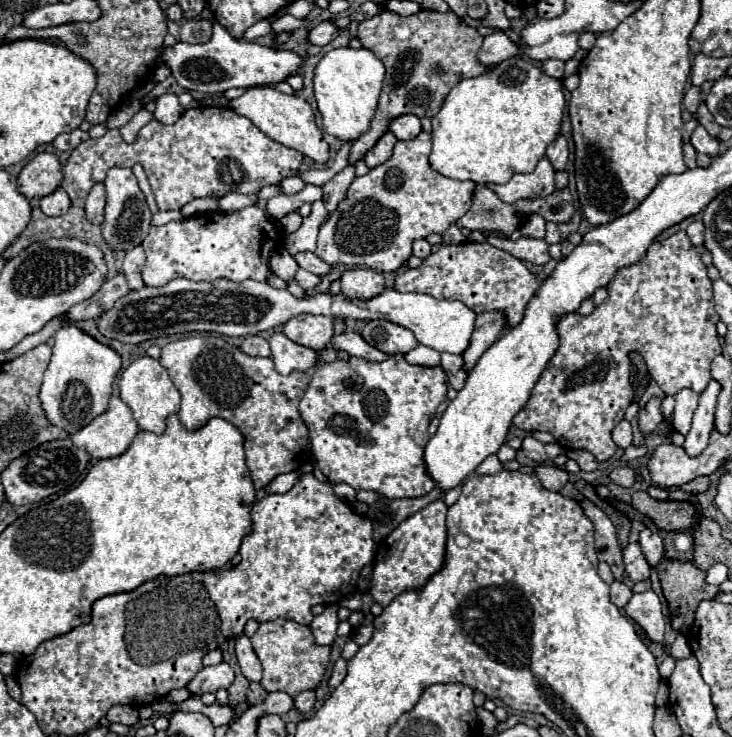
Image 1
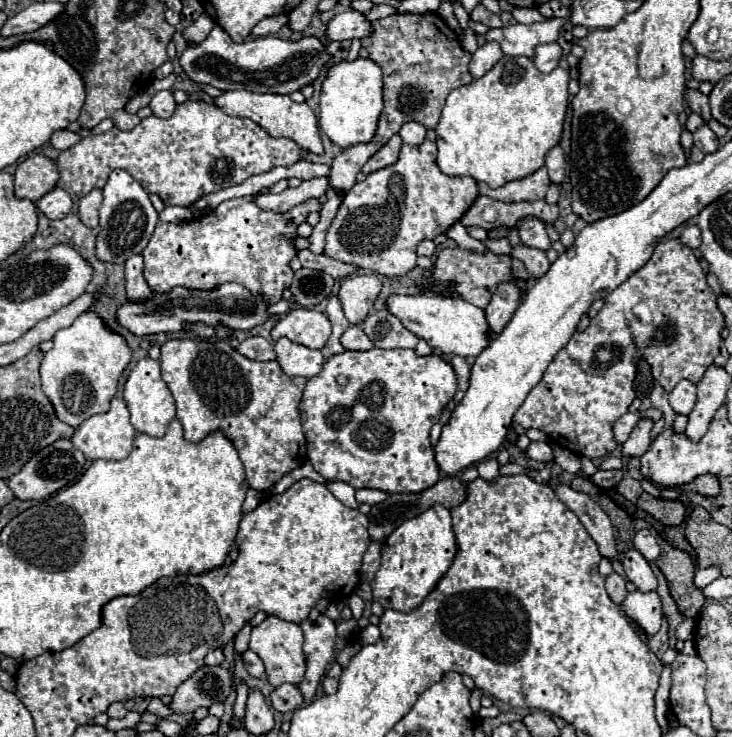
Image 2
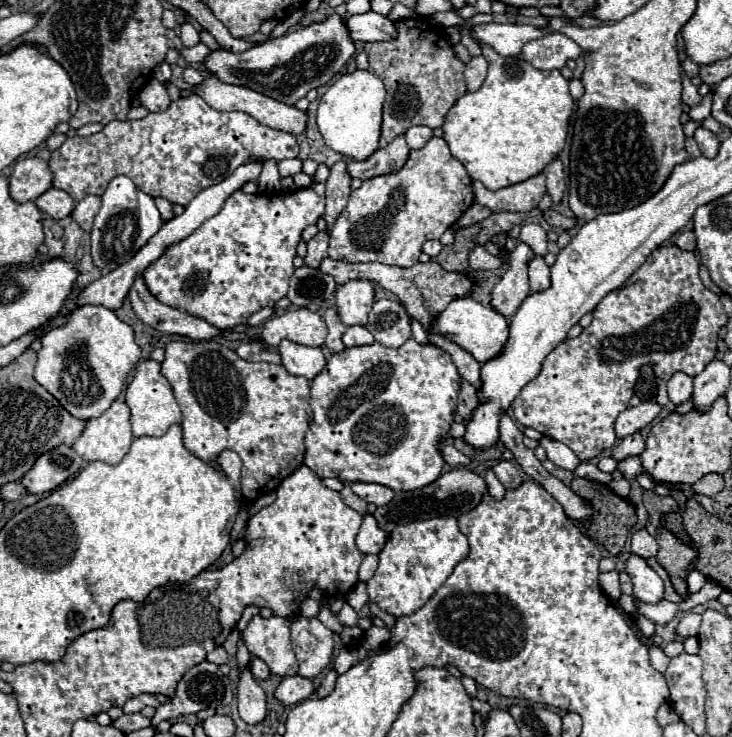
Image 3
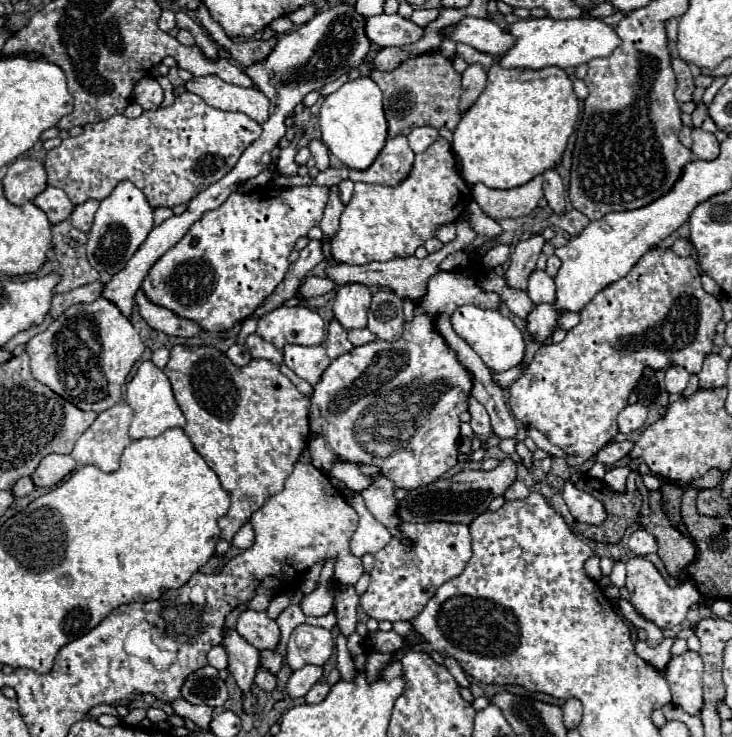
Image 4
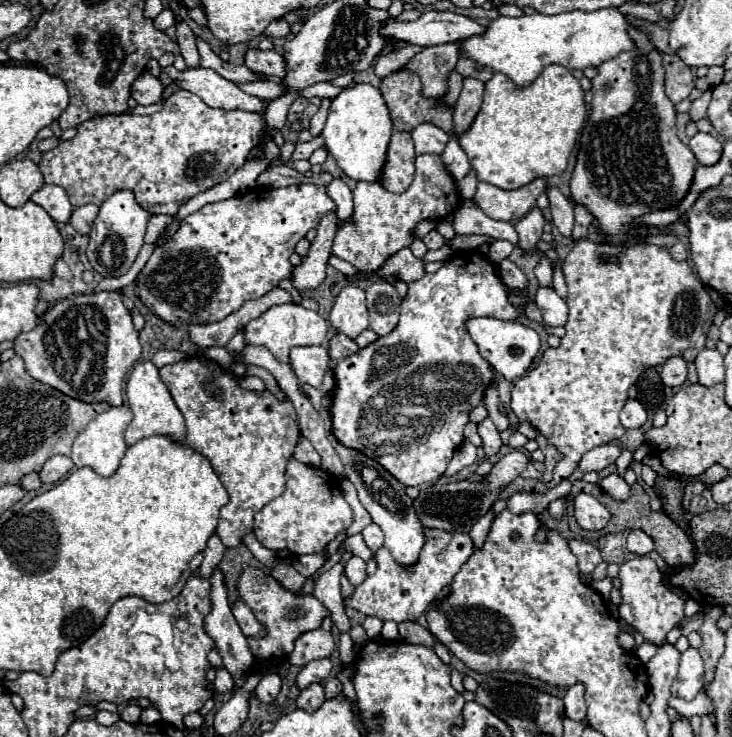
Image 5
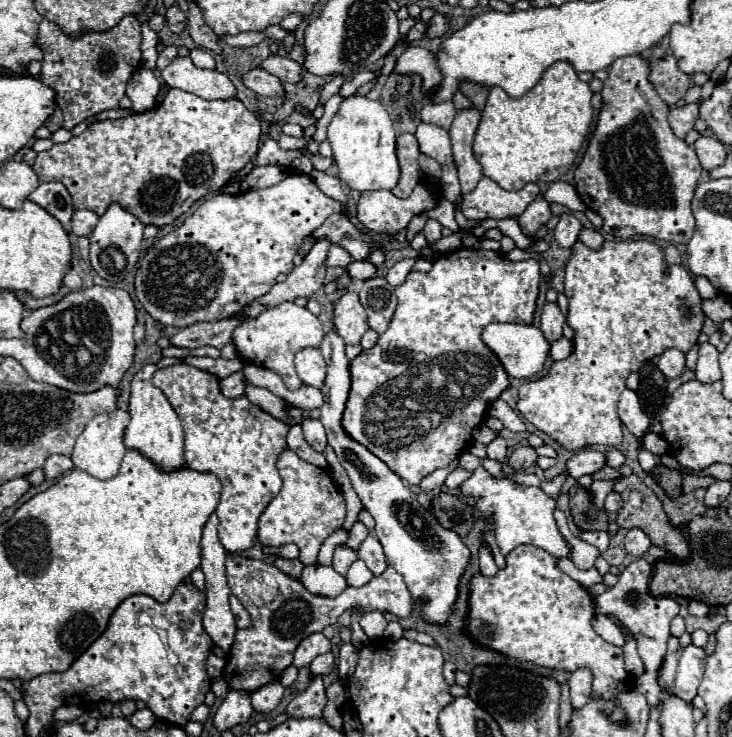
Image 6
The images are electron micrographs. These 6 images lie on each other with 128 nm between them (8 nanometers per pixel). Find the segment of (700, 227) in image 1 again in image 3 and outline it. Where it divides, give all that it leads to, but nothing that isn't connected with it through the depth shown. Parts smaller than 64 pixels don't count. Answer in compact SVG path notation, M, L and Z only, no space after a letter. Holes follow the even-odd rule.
M682 232L678 238L676 238L676 246L680 248L680 250L694 250L696 248L696 236L694 236L694 232Z

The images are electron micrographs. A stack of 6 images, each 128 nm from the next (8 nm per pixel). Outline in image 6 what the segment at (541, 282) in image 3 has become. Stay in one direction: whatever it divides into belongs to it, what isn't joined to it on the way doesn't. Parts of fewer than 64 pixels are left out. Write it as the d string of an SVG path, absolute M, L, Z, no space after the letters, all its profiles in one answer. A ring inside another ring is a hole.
M546 304L542 310L542 324L540 330L544 332L548 342L562 338L562 326L564 326L564 314L560 312L558 304Z

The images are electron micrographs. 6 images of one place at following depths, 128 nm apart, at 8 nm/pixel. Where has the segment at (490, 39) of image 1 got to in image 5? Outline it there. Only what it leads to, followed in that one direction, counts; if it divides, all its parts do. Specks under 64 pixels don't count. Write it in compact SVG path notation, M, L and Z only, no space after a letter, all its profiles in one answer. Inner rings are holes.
M466 78L464 88L460 92L458 104L454 108L454 132L452 136L458 138L462 132L470 130L480 106L482 106L482 94L484 94L484 84L476 78Z

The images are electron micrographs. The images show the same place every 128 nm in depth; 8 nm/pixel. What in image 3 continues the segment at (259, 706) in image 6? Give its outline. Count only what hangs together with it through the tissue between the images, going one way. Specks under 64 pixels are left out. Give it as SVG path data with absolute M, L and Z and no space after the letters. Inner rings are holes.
M252 658L252 674L254 674L254 678L258 678L258 680L266 680L268 676L270 676L270 668L260 660L260 658Z

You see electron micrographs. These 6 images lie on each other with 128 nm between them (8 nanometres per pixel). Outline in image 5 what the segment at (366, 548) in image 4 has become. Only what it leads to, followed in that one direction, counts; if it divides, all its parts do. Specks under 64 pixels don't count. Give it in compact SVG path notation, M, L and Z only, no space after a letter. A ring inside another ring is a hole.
M376 524L366 526L366 528L362 530L362 536L364 536L366 546L368 546L372 552L376 552L376 550L378 550L378 548L384 544L384 534L380 532L380 528L378 528ZM344 552L342 562L334 564L334 568L322 572L318 576L318 580L314 580L314 590L312 594L332 612L332 620L338 626L340 632L348 632L350 630L350 620L344 614L344 606L342 606L342 594L340 594L340 572L344 568L344 564L350 560L350 552Z

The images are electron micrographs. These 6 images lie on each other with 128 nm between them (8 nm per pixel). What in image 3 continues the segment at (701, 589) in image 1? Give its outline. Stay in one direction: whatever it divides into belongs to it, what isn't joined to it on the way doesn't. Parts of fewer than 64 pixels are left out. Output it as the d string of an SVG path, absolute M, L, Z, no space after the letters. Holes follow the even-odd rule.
M658 528L658 562L664 566L664 570L670 574L672 586L674 590L686 598L688 590L686 590L686 574L690 564L696 558L696 552L692 550L692 546L680 542L672 532L668 532L666 528Z

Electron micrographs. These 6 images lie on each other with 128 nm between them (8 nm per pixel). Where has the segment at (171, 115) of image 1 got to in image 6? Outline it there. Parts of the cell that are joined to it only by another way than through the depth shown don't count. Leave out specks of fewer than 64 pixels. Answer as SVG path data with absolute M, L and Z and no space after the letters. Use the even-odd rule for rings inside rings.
M140 68L132 74L132 78L126 84L126 96L132 100L134 112L146 112L154 106L156 94L160 90L160 82L156 80L152 70Z

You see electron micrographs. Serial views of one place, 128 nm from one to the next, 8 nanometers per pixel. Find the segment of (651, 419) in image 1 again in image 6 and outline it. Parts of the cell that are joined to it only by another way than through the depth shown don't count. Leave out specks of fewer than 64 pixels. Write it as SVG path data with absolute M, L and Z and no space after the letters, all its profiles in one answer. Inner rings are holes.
M580 450L580 452L576 452L568 460L566 472L568 472L568 476L572 476L572 478L578 480L584 474L594 474L604 464L606 464L606 458L604 458L602 452L598 452L598 450Z

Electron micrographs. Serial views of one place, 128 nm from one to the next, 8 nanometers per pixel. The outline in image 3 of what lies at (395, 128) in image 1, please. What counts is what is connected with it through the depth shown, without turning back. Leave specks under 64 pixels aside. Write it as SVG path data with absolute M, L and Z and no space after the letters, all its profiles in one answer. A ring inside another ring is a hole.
M412 126L412 128L408 128L408 132L406 132L404 136L406 136L408 146L410 146L412 150L418 150L418 148L422 148L434 134L432 134L432 130L430 130L428 126Z

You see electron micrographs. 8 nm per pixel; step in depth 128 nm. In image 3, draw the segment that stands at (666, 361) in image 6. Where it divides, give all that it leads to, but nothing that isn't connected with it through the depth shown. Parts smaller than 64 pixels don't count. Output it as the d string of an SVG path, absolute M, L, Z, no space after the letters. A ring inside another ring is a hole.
M676 372L668 380L668 396L674 404L682 404L692 396L692 378L684 372Z

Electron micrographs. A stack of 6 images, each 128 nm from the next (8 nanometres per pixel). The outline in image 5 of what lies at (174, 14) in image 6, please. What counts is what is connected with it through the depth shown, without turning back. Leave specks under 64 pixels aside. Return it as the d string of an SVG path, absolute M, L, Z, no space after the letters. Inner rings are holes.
M176 22L176 42L180 46L180 54L184 56L188 66L200 66L200 54L196 48L196 38L186 22Z

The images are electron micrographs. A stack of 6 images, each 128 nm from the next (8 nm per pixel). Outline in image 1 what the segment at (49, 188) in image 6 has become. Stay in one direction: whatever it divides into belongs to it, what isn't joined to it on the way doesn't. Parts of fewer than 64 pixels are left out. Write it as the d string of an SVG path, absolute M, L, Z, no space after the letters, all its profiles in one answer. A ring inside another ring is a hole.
M62 188L40 200L40 210L46 216L62 216L64 212L68 212L68 208L70 208L70 198Z

